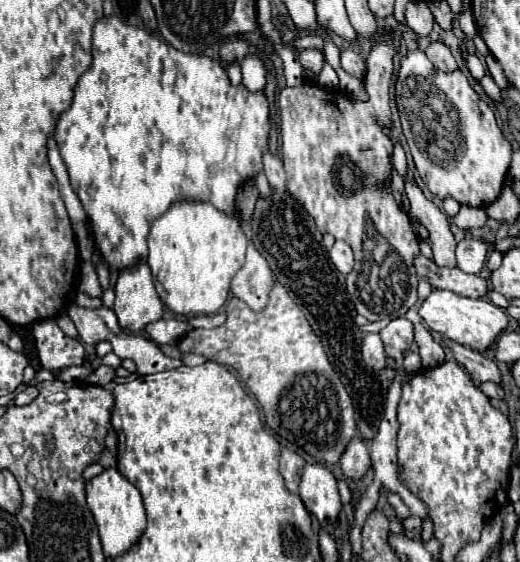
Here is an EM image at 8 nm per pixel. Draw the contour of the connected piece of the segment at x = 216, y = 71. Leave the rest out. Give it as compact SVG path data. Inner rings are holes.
M104 16L94 26L92 66L76 82L72 104L66 112L60 114L54 138L60 148L62 160L68 168L72 188L78 194L78 198L88 214L96 244L98 244L104 260L120 272L126 266L134 264L138 258L148 256L148 246L146 246L148 230L150 230L152 222L170 208L170 204L188 200L188 198L190 200L206 200L206 202L214 204L218 210L222 210L226 214L234 214L236 212L236 194L238 194L240 184L244 180L254 178L258 172L262 172L262 152L268 150L268 132L270 132L270 118L268 118L266 96L262 92L248 92L242 84L232 86L228 80L228 74L220 62L210 60L208 56L200 56L200 54L182 54L180 50L174 50L174 46L170 46L168 42L156 40L154 36L150 36L146 30L142 30L138 26L128 26L116 16L108 16L108 18Z

